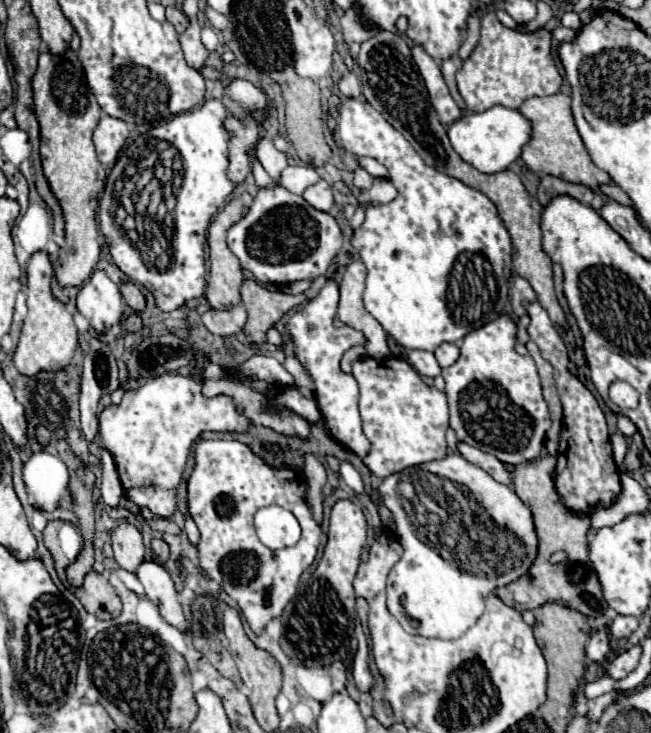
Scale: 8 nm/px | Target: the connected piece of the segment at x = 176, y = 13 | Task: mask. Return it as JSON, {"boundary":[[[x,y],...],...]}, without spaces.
{"boundary":[[[174,5],[166,7],[166,19],[176,27],[178,33],[184,33],[186,27],[190,25],[190,19],[182,13],[182,9],[178,9],[178,7],[174,7]]]}

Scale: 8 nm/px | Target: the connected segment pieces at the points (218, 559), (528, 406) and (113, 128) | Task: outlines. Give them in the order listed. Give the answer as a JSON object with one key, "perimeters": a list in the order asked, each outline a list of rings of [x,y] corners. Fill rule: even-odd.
{"perimeters":[[[[201,439],[196,445],[194,459],[196,459],[196,465],[188,479],[188,511],[200,531],[200,541],[196,545],[200,569],[208,579],[214,579],[216,583],[222,585],[222,589],[240,605],[240,611],[246,623],[250,625],[250,629],[256,635],[260,635],[272,619],[278,619],[282,615],[288,601],[296,595],[300,575],[314,563],[318,547],[320,547],[322,529],[314,521],[310,505],[306,501],[306,493],[308,493],[306,479],[300,471],[294,471],[288,465],[280,469],[268,465],[248,445],[240,441],[232,441],[232,439]],[[268,505],[284,507],[292,511],[294,517],[298,519],[302,527],[302,539],[294,547],[288,547],[282,551],[270,551],[256,537],[252,517],[258,509],[268,507]]],[[[500,315],[496,321],[486,323],[484,327],[480,327],[480,329],[472,331],[470,335],[466,335],[466,339],[462,341],[462,347],[460,347],[460,357],[458,357],[458,361],[456,361],[454,365],[442,369],[442,377],[444,377],[444,381],[446,381],[448,407],[450,407],[450,427],[456,431],[458,441],[464,441],[464,443],[468,443],[468,445],[472,445],[472,447],[476,447],[476,449],[480,449],[480,451],[484,451],[484,453],[490,453],[490,455],[498,457],[502,463],[506,463],[506,465],[520,465],[520,463],[528,463],[528,461],[536,459],[536,457],[540,455],[542,447],[544,447],[544,435],[546,435],[546,431],[550,429],[548,407],[546,407],[546,403],[544,403],[544,399],[542,399],[542,387],[540,387],[540,377],[538,377],[538,371],[536,371],[536,365],[534,365],[534,361],[532,361],[530,355],[518,355],[518,353],[514,351],[514,345],[516,345],[516,341],[514,341],[514,331],[516,331],[514,321],[512,321],[510,317],[506,317],[506,315]]],[[[104,115],[94,131],[94,147],[102,165],[114,165],[120,149],[130,135],[128,125],[122,119]]]]}

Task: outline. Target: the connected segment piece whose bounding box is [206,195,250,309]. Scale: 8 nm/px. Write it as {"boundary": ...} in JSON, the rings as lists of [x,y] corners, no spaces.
{"boundary":[[[240,195],[240,197],[234,197],[218,215],[216,219],[212,221],[210,229],[208,229],[208,247],[210,247],[210,279],[208,279],[208,287],[206,287],[206,299],[208,303],[214,307],[214,309],[230,309],[234,305],[240,303],[240,285],[244,281],[242,277],[242,267],[236,259],[236,255],[228,249],[226,245],[226,231],[236,223],[240,221],[246,211],[250,207],[250,195]]]}

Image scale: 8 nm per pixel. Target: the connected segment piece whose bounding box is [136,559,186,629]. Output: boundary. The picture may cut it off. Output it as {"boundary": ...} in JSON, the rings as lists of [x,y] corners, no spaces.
{"boundary":[[[144,559],[138,565],[138,569],[136,569],[136,577],[144,585],[146,597],[154,605],[158,605],[162,617],[170,625],[174,625],[178,629],[184,629],[186,627],[186,619],[184,619],[184,613],[180,609],[178,593],[174,589],[174,581],[172,581],[170,573],[160,563]]]}

